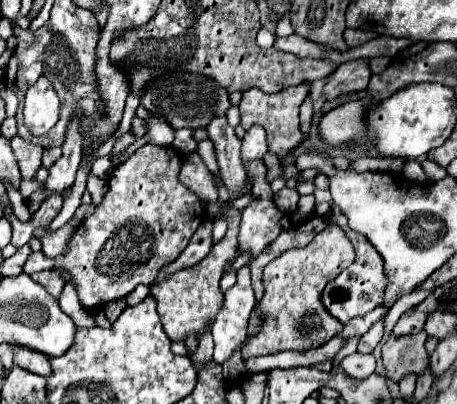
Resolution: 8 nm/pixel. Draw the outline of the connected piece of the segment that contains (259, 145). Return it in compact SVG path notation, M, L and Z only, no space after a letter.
M251 126L247 130L245 138L241 140L241 160L261 160L263 154L267 152L267 142L265 142L265 130L261 126Z

